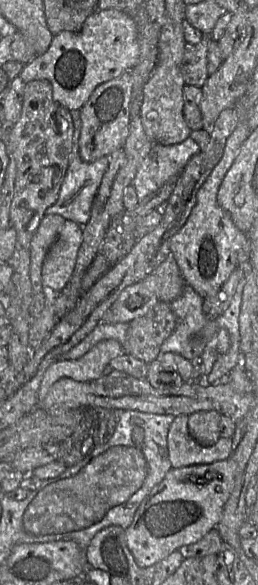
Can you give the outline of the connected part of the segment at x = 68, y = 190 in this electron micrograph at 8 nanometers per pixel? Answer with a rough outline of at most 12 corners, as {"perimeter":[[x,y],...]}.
{"perimeter":[[80,110],[74,124],[70,162],[57,201],[46,214],[85,226],[109,166],[79,155]]}

